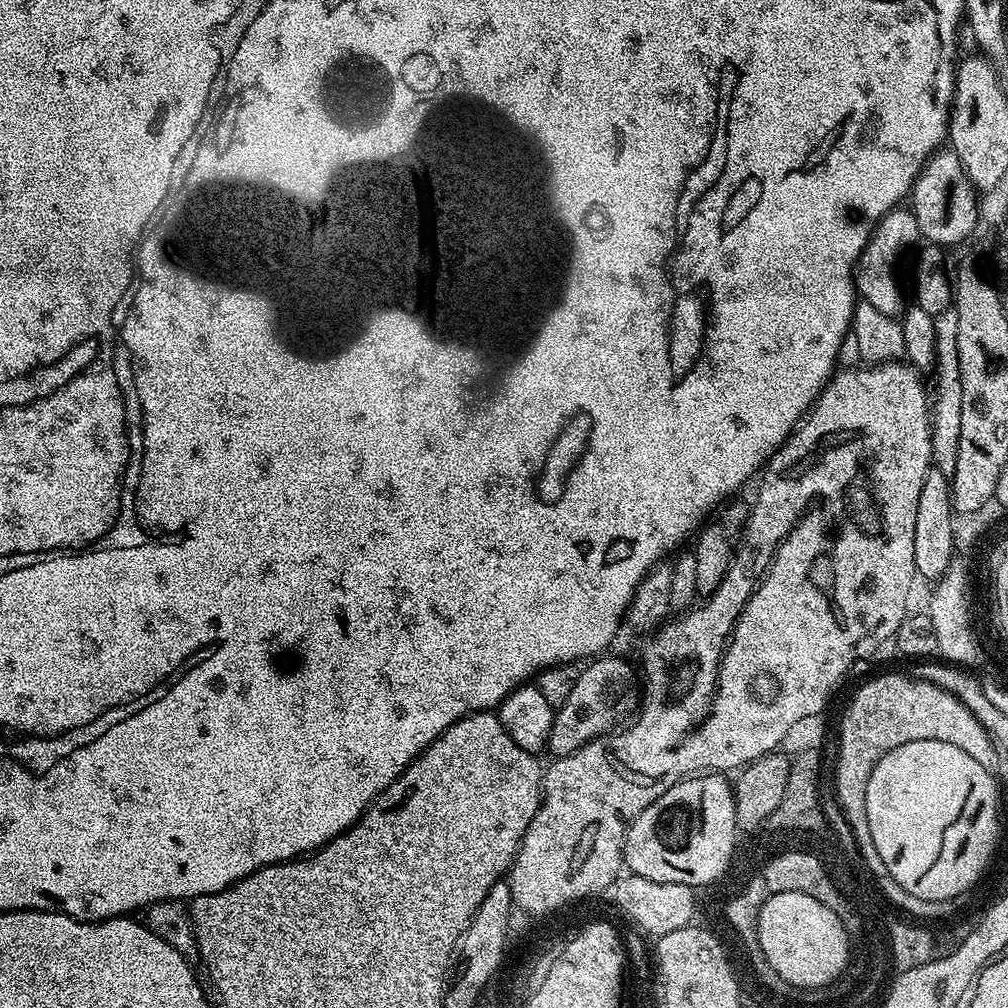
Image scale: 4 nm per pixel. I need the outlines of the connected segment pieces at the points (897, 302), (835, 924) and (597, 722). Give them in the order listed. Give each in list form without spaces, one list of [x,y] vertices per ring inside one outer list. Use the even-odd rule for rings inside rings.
[[[897,206],[876,223],[868,245],[862,250],[854,269],[854,283],[859,299],[875,306],[882,314],[899,317],[905,311],[904,288],[900,285],[900,259],[908,252],[915,240],[921,239],[918,222],[907,207]]]
[[[774,892],[762,906],[758,918],[757,938],[764,961],[793,988],[824,988],[835,984],[843,974],[845,959],[850,954],[850,935],[838,916],[818,898],[797,892]]]
[[[601,655],[580,668],[580,677],[574,683],[571,693],[567,695],[566,702],[555,709],[547,747],[549,753],[553,752],[553,757],[569,756],[584,744],[600,736],[609,735],[617,727],[616,720],[622,719],[623,716],[631,717],[637,711],[637,669],[632,669],[620,656],[608,655]]]

